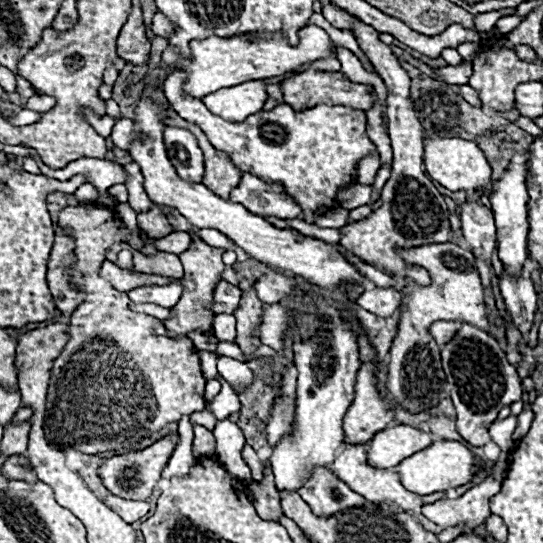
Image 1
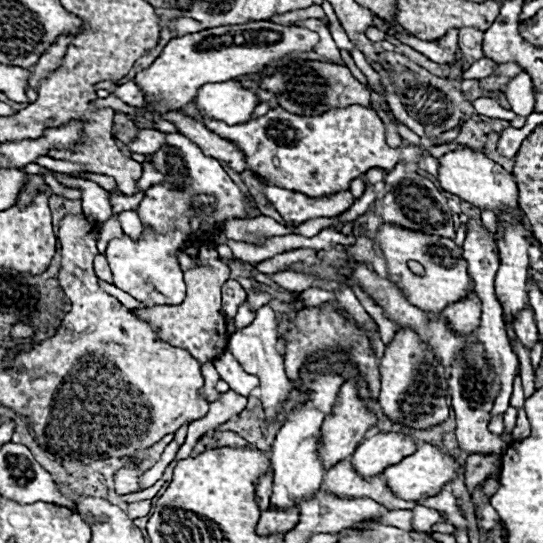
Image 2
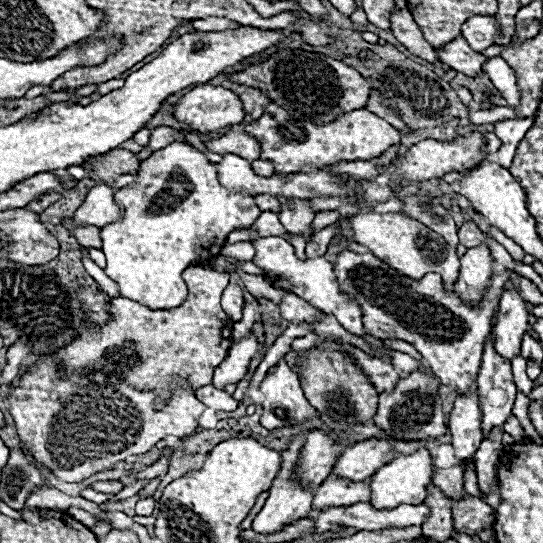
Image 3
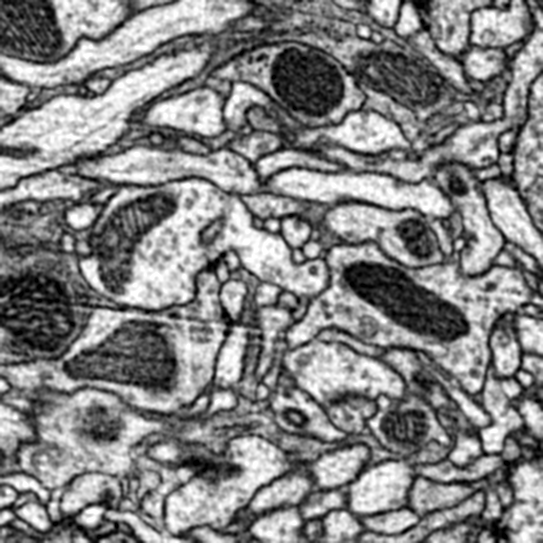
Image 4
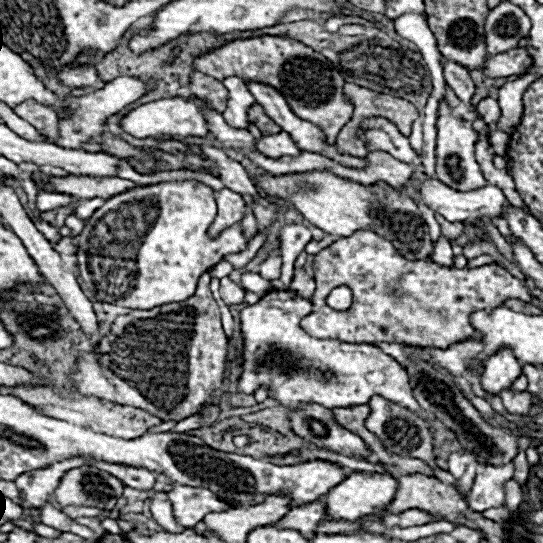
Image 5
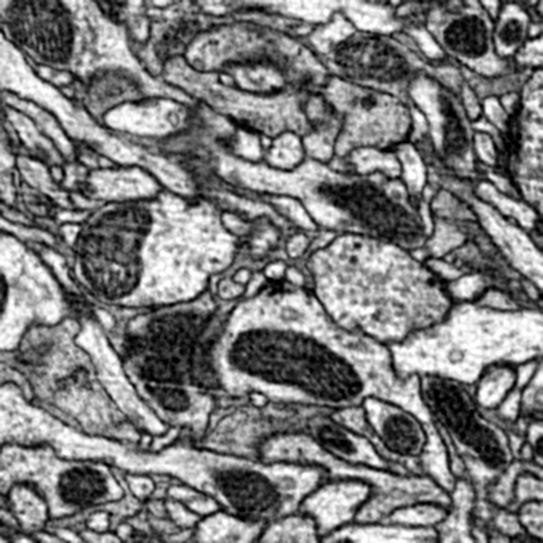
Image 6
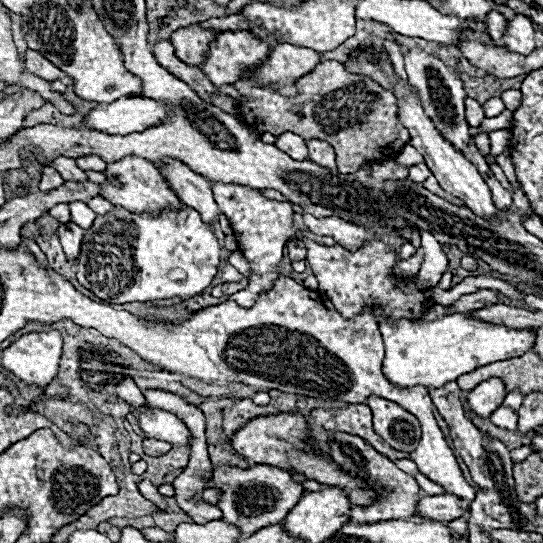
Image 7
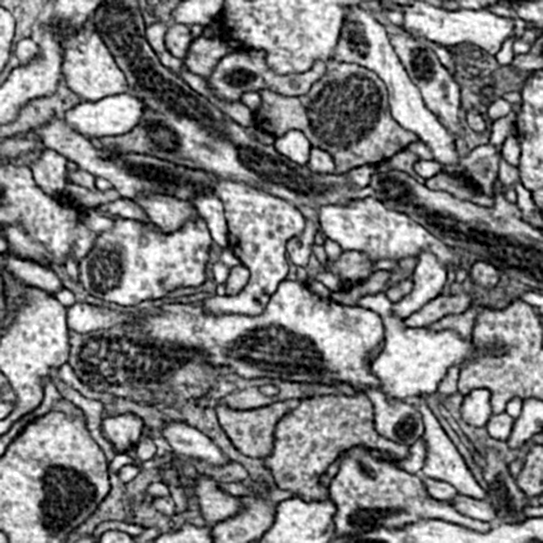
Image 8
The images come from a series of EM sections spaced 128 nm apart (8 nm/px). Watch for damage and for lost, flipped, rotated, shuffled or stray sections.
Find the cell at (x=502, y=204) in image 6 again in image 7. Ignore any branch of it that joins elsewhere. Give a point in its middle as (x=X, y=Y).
(x=540, y=228)

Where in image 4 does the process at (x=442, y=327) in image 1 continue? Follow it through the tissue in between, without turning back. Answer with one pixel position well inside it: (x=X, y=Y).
(x=484, y=241)

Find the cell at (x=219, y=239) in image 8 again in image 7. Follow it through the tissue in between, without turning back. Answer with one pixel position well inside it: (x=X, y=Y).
(x=194, y=189)

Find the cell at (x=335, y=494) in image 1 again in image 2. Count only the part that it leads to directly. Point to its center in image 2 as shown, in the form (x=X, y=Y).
(x=327, y=514)

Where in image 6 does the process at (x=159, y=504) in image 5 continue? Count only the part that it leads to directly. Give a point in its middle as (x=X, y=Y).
(x=176, y=510)

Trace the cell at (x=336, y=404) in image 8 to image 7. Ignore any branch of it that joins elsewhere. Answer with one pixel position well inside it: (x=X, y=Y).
(x=357, y=419)

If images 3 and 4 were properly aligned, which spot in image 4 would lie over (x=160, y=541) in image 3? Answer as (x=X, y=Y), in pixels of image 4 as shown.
(x=160, y=541)

